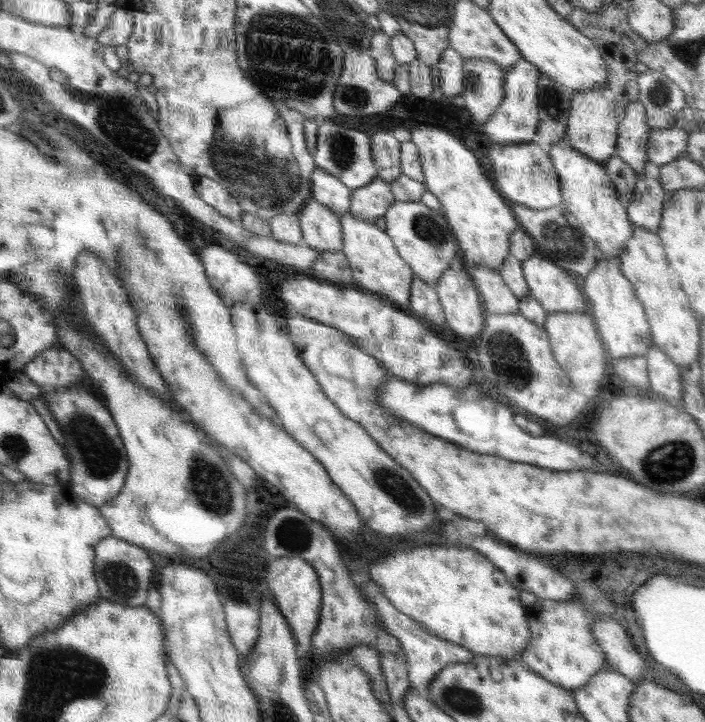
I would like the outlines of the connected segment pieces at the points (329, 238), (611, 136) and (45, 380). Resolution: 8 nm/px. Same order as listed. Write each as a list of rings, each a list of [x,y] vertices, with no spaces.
[[[309,198],[298,212],[304,244],[321,251],[341,250],[343,246],[340,215],[325,204]]]
[[[576,91],[570,100],[568,110],[568,130],[565,136],[566,144],[576,148],[580,154],[588,156],[590,160],[596,160],[598,164],[605,164],[614,156],[617,143],[617,128],[619,122],[616,118],[616,110],[606,100],[604,92]]]
[[[60,346],[40,352],[22,372],[37,385],[47,389],[61,389],[83,378],[81,363]]]

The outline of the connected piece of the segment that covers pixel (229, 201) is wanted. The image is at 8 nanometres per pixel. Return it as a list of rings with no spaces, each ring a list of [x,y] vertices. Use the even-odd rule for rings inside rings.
[[[191,174],[194,189],[206,204],[213,206],[222,214],[228,216],[232,220],[238,220],[244,212],[236,200],[228,194],[228,190],[224,186],[220,186],[218,182],[210,180],[207,176],[200,176],[199,174]]]

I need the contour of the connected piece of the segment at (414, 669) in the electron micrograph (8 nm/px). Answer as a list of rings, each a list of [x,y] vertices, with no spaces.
[[[386,597],[370,598],[368,602],[377,609],[376,613],[378,613],[382,625],[384,625],[384,631],[398,639],[409,666],[409,678],[413,688],[419,687],[421,690],[426,691],[428,684],[431,684],[443,668],[450,666],[450,664],[467,663],[473,657],[468,648],[462,648],[460,644],[448,642],[448,640],[429,633],[416,619],[398,611]]]

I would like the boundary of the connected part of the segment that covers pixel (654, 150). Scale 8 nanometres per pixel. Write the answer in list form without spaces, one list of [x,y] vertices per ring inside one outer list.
[[[676,127],[668,129],[652,128],[650,140],[648,140],[649,166],[656,170],[663,164],[685,156],[686,144],[688,144],[688,130]]]

